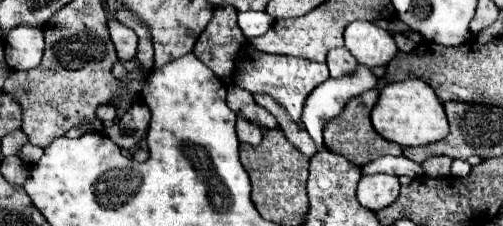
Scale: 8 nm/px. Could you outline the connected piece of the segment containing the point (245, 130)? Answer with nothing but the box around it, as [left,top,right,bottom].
[236,118,262,146]

